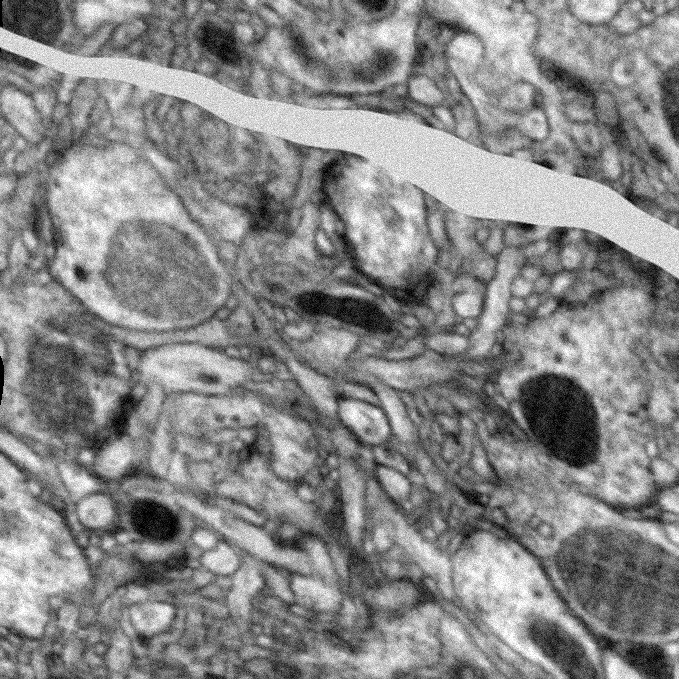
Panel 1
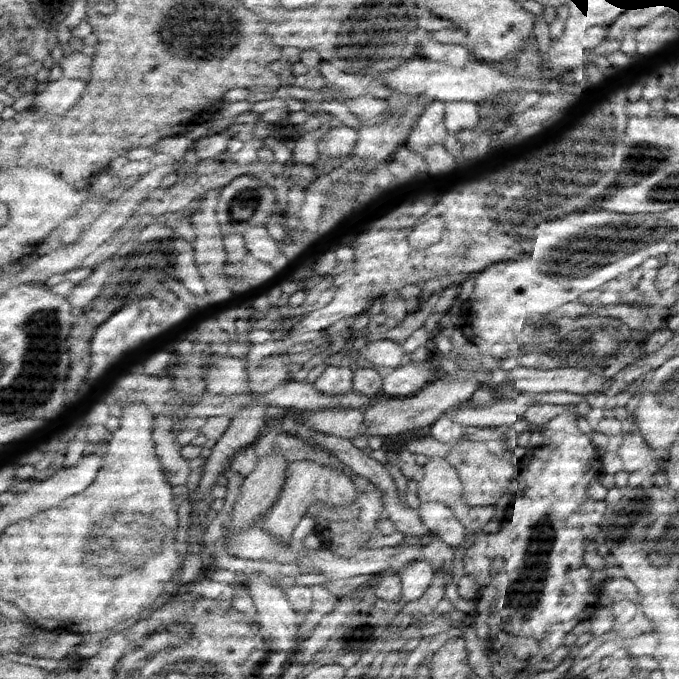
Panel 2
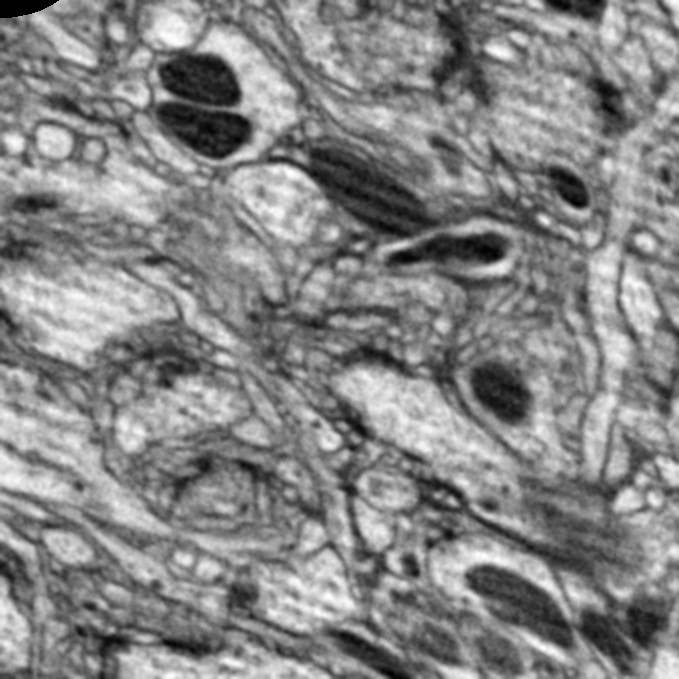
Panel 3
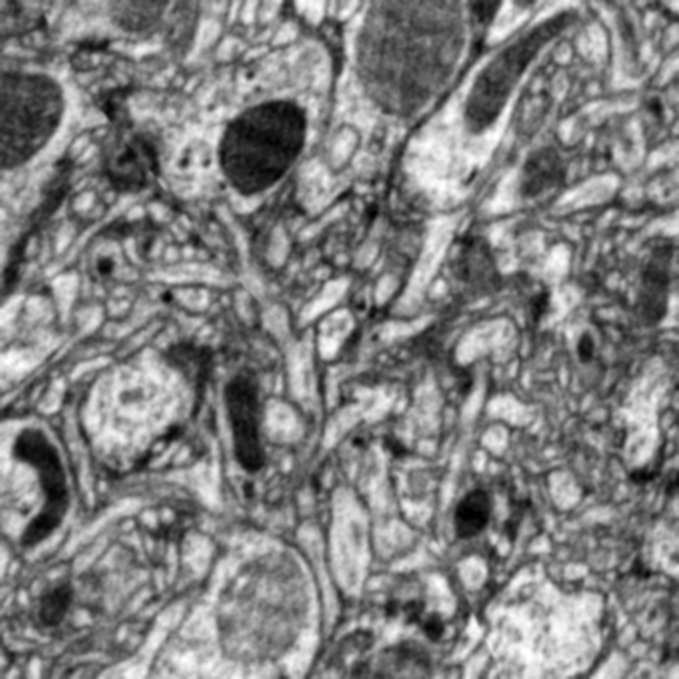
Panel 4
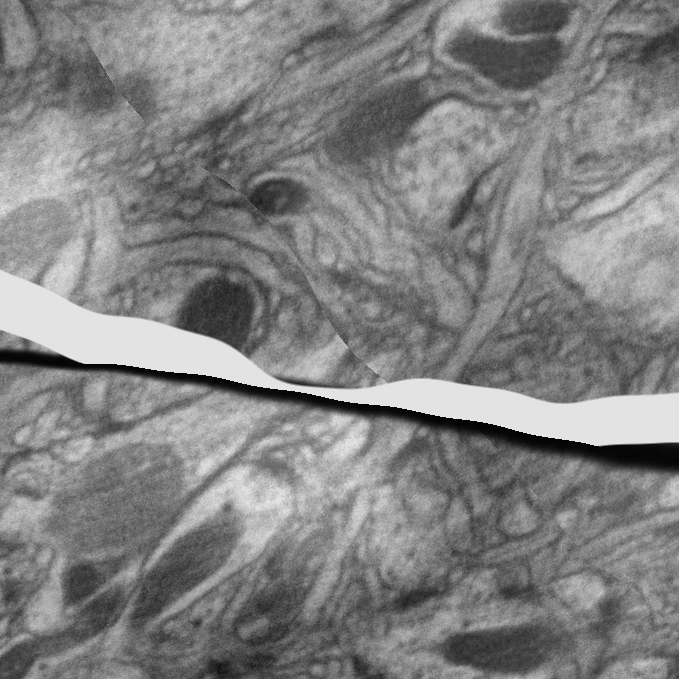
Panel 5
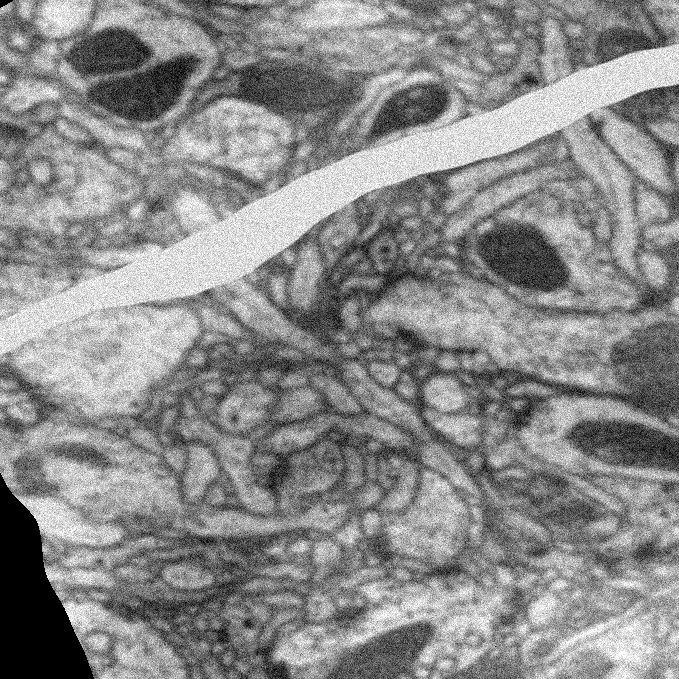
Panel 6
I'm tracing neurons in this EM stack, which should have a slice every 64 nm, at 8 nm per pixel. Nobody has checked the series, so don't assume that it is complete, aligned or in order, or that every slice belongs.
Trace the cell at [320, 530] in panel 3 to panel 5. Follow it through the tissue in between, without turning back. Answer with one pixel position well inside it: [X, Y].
[424, 505]

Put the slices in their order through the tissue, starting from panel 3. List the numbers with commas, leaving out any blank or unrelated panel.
3, 6, 5, 2, 4, 1

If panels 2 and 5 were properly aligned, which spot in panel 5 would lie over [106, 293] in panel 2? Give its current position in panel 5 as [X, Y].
[407, 92]

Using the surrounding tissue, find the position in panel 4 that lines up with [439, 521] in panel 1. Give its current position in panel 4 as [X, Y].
[403, 237]

